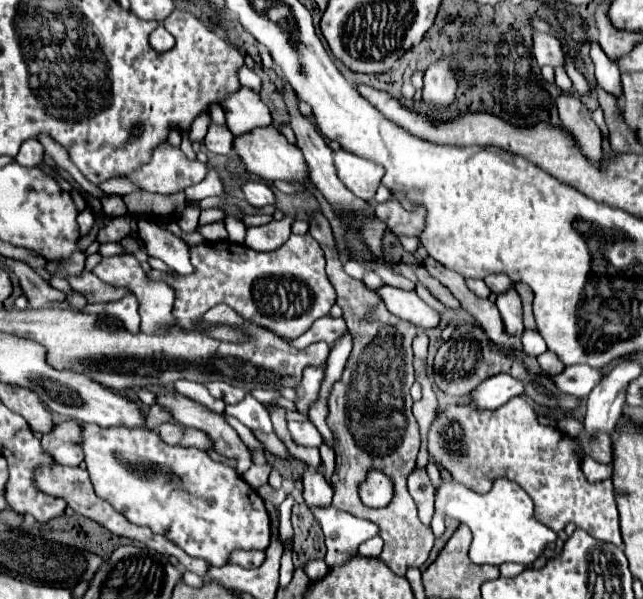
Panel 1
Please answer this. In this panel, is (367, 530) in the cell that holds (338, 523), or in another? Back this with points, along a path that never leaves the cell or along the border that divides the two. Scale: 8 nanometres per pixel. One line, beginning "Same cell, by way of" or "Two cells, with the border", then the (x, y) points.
Same cell, by way of (353, 528)

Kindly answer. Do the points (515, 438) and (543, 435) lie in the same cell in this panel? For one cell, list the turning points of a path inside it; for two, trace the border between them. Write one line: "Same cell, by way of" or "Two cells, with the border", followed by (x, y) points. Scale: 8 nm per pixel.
Same cell, by way of (522, 441)

